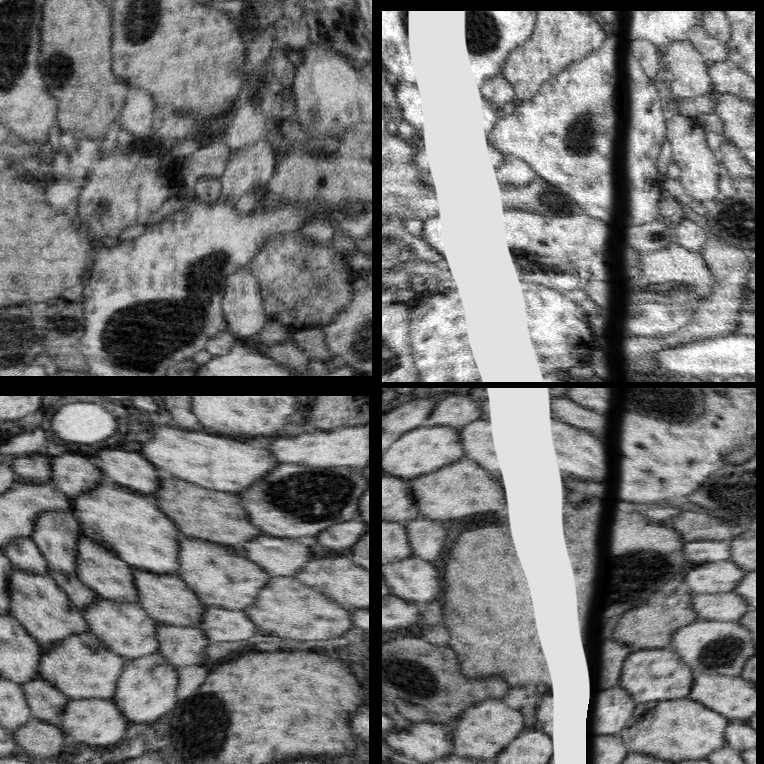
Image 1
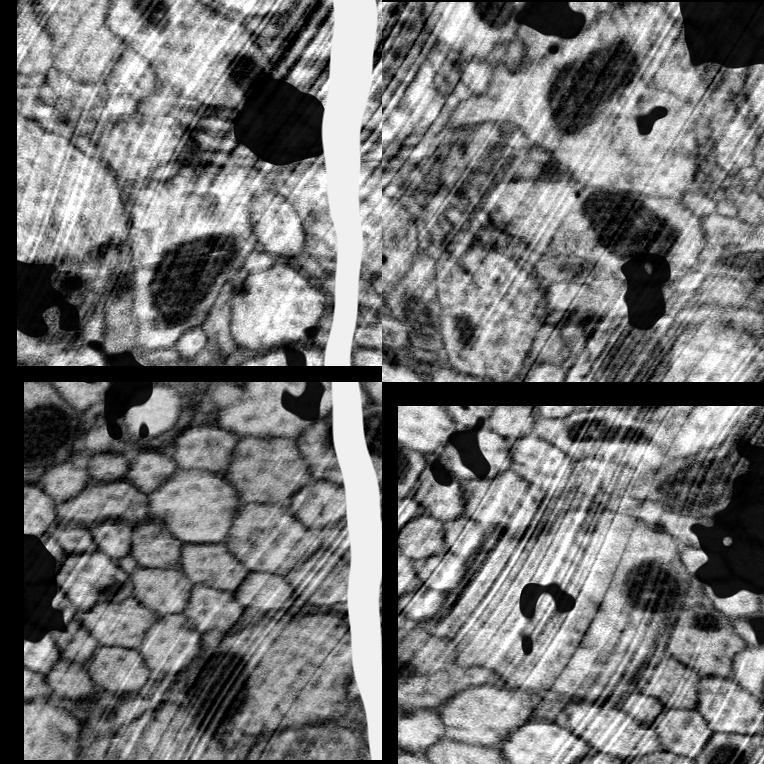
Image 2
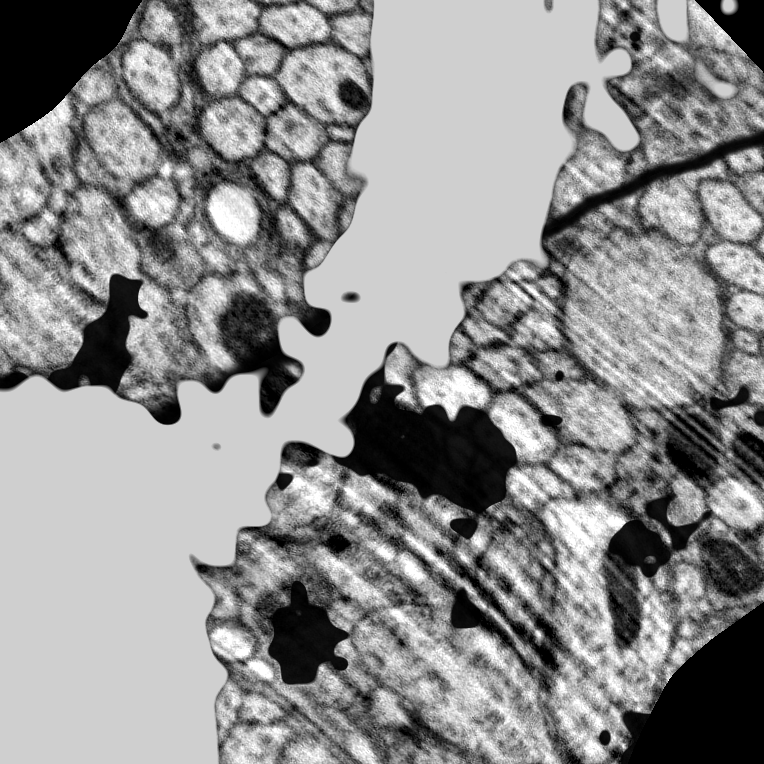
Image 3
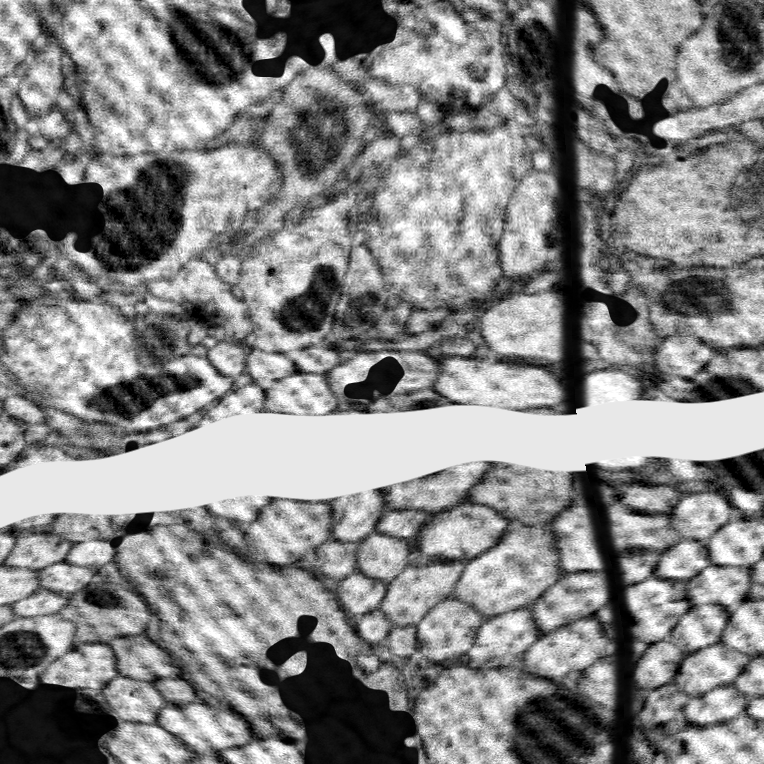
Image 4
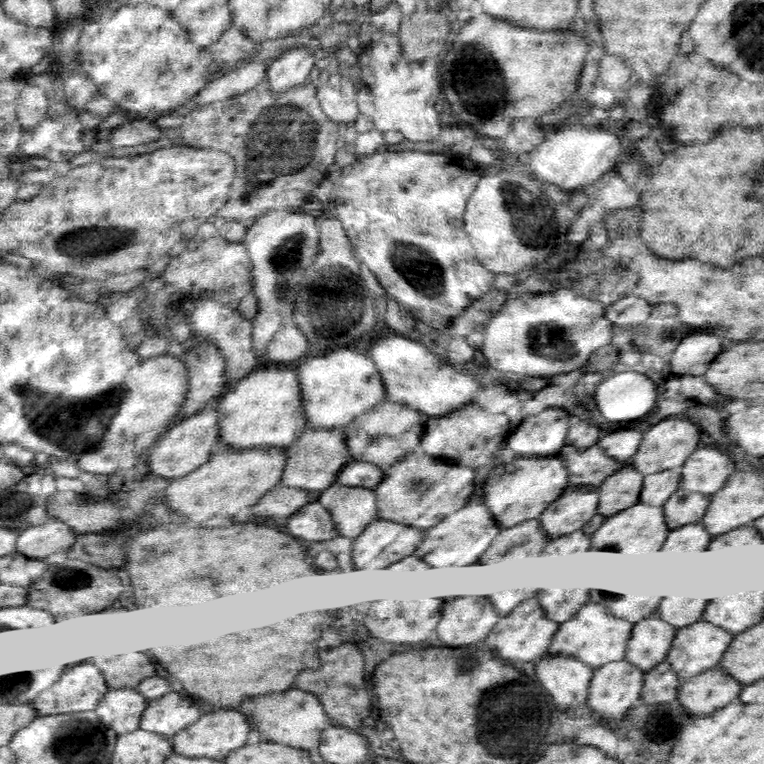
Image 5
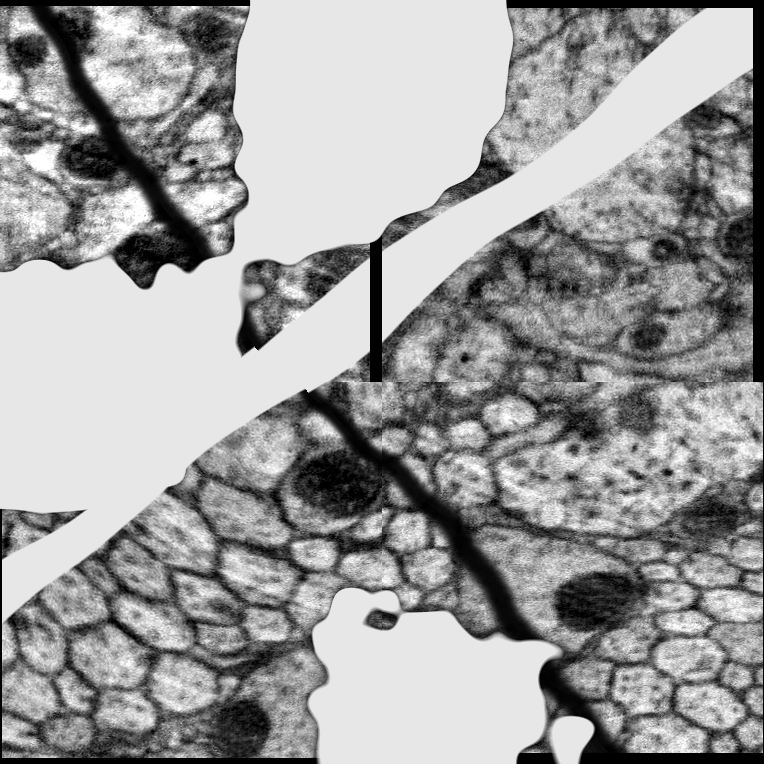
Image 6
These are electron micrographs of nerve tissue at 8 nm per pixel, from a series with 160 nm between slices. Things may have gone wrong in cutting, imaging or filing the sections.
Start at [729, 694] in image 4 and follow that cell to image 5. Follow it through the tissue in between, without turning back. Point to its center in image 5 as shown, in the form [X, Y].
[702, 693]

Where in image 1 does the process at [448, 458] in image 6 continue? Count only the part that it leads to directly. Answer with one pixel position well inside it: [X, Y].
[570, 448]

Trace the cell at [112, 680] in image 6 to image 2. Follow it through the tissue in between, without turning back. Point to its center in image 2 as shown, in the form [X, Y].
[125, 623]

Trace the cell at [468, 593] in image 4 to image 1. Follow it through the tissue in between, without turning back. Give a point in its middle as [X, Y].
[230, 581]

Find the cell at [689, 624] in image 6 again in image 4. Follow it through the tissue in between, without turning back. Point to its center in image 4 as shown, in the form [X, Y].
[40, 603]

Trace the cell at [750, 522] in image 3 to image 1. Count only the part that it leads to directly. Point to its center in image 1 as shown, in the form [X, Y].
[707, 551]

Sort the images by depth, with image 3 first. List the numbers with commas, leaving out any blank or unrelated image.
3, 5, 4, 2, 1, 6

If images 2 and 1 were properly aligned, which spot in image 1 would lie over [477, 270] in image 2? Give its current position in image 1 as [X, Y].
[450, 299]

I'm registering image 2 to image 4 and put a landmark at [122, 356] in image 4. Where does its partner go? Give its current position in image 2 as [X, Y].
[669, 367]

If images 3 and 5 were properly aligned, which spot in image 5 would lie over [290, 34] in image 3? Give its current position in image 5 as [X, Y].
[667, 538]

